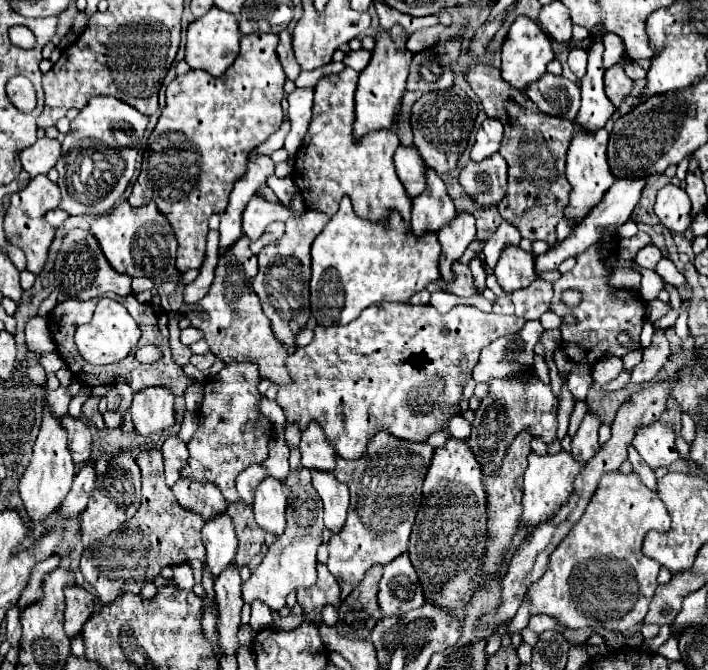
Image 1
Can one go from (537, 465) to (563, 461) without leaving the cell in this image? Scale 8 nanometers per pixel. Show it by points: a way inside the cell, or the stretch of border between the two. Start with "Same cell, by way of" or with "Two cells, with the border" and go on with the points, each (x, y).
Same cell, by way of (550, 462)

